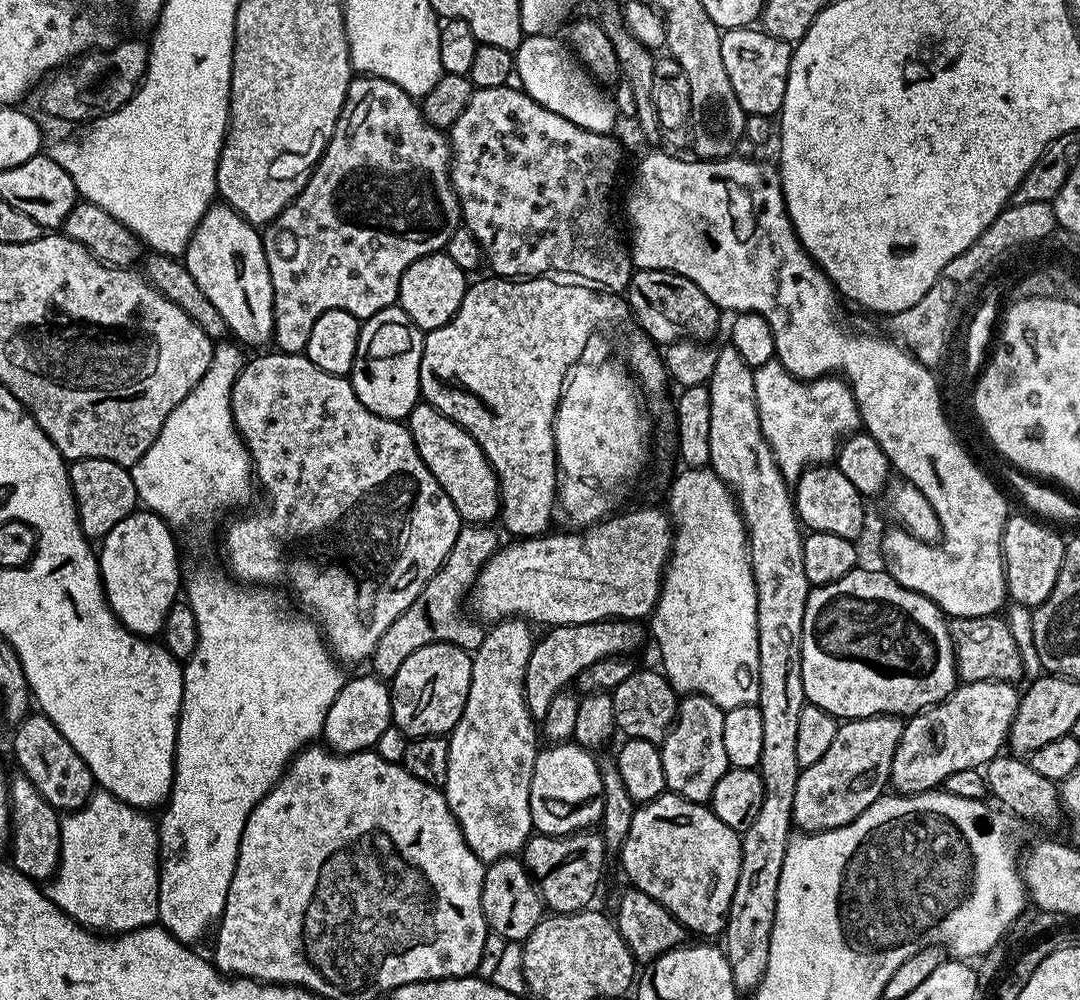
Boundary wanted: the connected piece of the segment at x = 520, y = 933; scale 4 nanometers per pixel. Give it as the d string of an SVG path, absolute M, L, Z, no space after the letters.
M515 855L502 860L491 861L484 870L484 885L482 886L482 910L484 921L489 929L496 932L508 942L523 942L538 926L546 915L544 902L540 898L540 889L524 867L523 859Z

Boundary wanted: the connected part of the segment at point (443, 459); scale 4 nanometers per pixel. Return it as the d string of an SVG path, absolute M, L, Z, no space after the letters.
M417 402L406 418L410 438L414 438L414 446L422 458L422 462L434 474L438 486L446 490L450 502L454 502L454 510L458 510L464 524L491 525L500 514L500 483L486 458L486 454L478 442L458 422L446 418L446 414L439 412L434 405L427 402Z

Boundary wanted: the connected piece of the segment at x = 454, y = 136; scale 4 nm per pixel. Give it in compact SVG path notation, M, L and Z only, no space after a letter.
M477 88L470 98L470 106L462 110L458 122L450 129L450 175L452 188L460 199L460 214L463 227L474 234L480 243L480 251L486 264L493 268L495 275L500 278L540 278L545 274L564 274L560 272L573 272L573 277L584 282L591 282L596 286L603 286L609 293L620 294L632 281L632 254L627 243L620 241L620 232L608 213L608 195L616 184L616 175L620 172L620 163L624 160L624 152L615 140L615 135L603 132L591 132L567 121L559 114L544 109L534 98L519 88Z

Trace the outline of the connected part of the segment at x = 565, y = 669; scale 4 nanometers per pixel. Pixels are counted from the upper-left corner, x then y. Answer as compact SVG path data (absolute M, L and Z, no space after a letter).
M599 620L585 624L558 624L547 629L544 637L537 639L526 662L524 697L533 721L543 721L552 699L565 691L586 666L602 662L607 656L628 656L636 652L646 640L646 628L635 620Z

